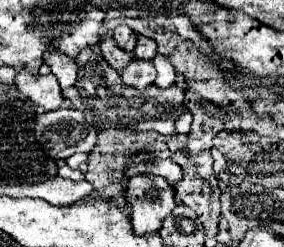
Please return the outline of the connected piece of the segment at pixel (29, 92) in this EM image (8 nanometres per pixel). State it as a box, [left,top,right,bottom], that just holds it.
[17,71,63,111]

